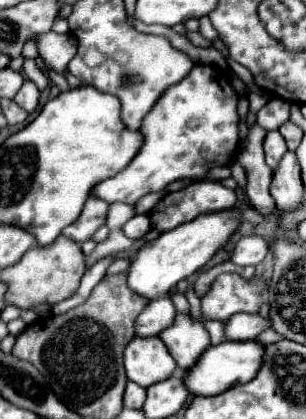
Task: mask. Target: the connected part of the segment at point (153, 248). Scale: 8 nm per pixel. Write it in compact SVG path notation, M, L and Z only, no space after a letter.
M223 210L223 214L209 214L199 216L195 222L187 222L177 226L171 232L163 232L159 238L147 242L133 258L127 270L127 286L135 294L153 300L159 296L167 296L171 288L179 280L189 278L197 270L201 270L211 256L229 240L229 236L239 226L239 212L237 210Z

